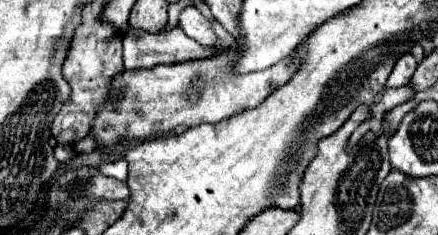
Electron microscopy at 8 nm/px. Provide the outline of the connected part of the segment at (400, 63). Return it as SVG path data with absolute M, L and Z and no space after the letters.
M406 53L402 55L398 61L396 61L396 67L392 69L388 81L386 81L386 87L392 89L392 87L404 87L408 85L408 79L412 79L412 71L416 71L418 67L418 61L414 59L412 53Z

